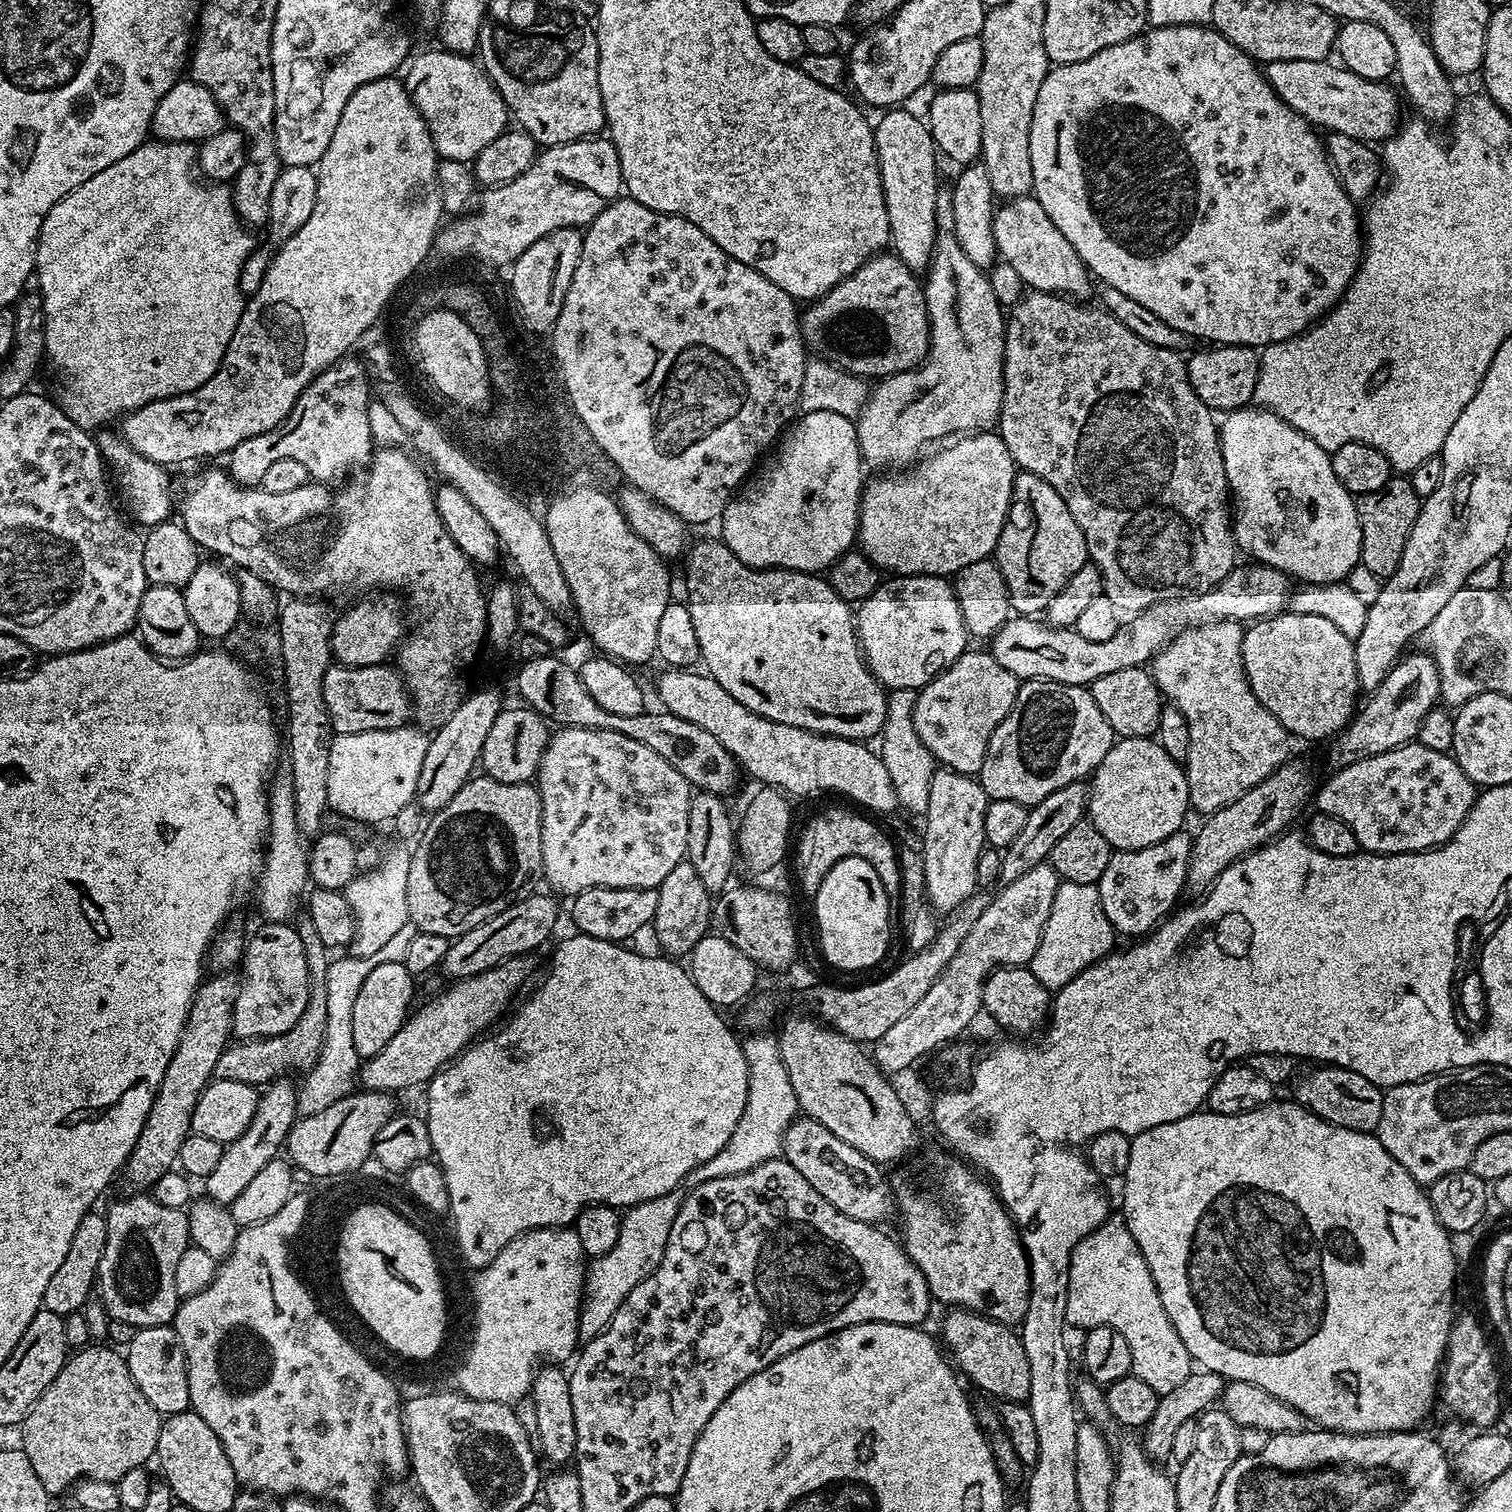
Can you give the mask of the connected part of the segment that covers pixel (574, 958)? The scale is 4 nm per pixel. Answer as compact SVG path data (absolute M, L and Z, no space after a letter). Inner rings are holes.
M571 935L553 950L544 981L524 1001L521 999L515 1005L514 1011L503 1021L504 1029L469 1044L426 1085L426 1123L432 1156L444 1172L448 1209L454 1210L456 1220L460 1220L460 1236L468 1260L483 1268L493 1260L497 1250L503 1250L510 1241L532 1228L575 1225L578 1214L588 1204L608 1204L617 1210L627 1210L681 1187L690 1170L710 1162L710 1158L730 1142L734 1126L738 1126L738 1118L742 1118L742 1110L746 1110L748 1067L741 1037L736 1037L731 1026L720 1017L723 1016L721 1009L708 1001L698 986L694 986L692 973L685 965L664 954L643 956L640 952L631 952L620 942Z

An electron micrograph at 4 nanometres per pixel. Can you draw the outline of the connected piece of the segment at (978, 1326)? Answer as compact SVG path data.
M953 1307L944 1316L944 1340L942 1344L949 1353L956 1355L955 1363L960 1363L959 1371L969 1376L978 1387L992 1396L997 1396L997 1401L1018 1400L1027 1401L1030 1394L1030 1362L1026 1358L1026 1350L1020 1341L1019 1331L1015 1327L991 1320L989 1316L981 1316L978 1312L970 1312L967 1308Z

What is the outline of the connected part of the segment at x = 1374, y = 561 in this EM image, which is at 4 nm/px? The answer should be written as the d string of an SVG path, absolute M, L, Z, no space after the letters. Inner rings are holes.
M1393 478L1386 482L1386 486L1382 486L1382 490L1357 496L1355 501L1358 526L1362 526L1360 563L1366 566L1366 570L1371 570L1381 578L1390 577L1394 574L1394 570L1398 570L1398 562L1402 558L1406 538L1420 513L1422 497L1414 494L1411 479Z

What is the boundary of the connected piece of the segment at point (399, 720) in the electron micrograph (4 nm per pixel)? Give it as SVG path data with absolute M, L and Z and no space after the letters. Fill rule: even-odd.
M387 663L361 668L329 666L325 671L324 698L328 707L331 731L358 734L366 730L403 728L410 720L410 697L404 680Z

